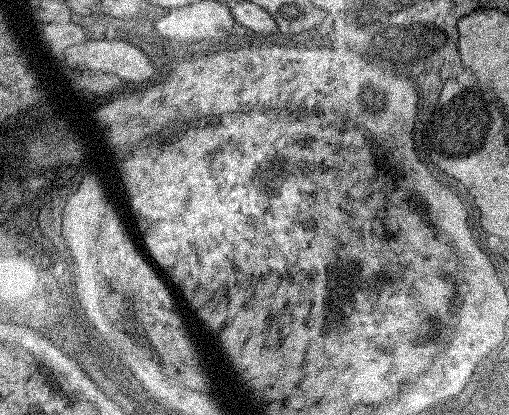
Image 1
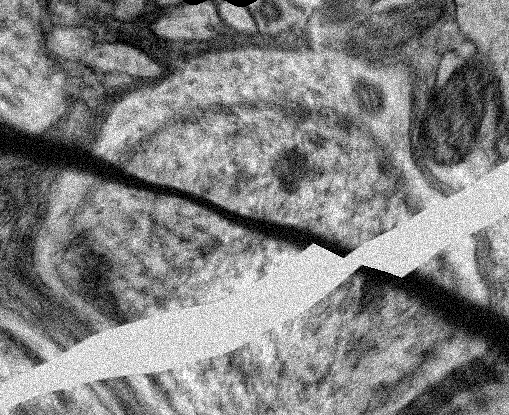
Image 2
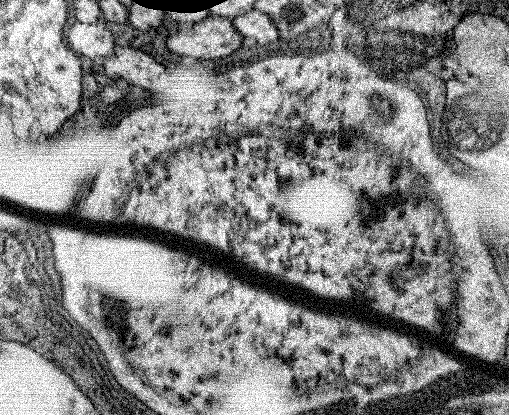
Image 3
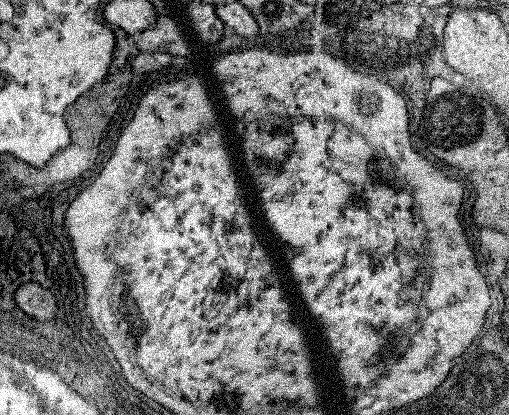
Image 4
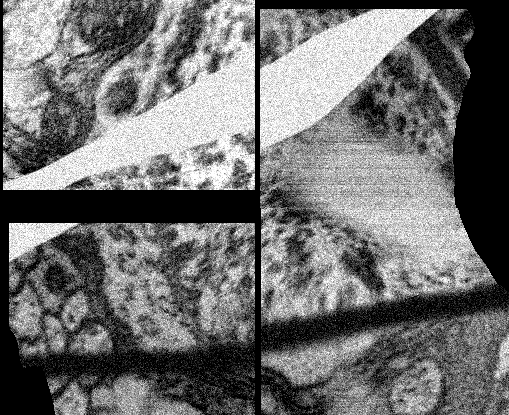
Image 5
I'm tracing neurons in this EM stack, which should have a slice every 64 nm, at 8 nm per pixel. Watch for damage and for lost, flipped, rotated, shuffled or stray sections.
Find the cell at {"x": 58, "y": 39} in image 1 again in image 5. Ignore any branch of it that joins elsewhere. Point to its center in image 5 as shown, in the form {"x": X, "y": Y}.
{"x": 130, "y": 389}

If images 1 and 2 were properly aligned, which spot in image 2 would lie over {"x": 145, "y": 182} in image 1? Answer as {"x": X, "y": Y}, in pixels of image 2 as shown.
{"x": 172, "y": 160}

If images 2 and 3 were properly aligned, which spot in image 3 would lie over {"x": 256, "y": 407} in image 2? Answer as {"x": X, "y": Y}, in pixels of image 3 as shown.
{"x": 267, "y": 363}

